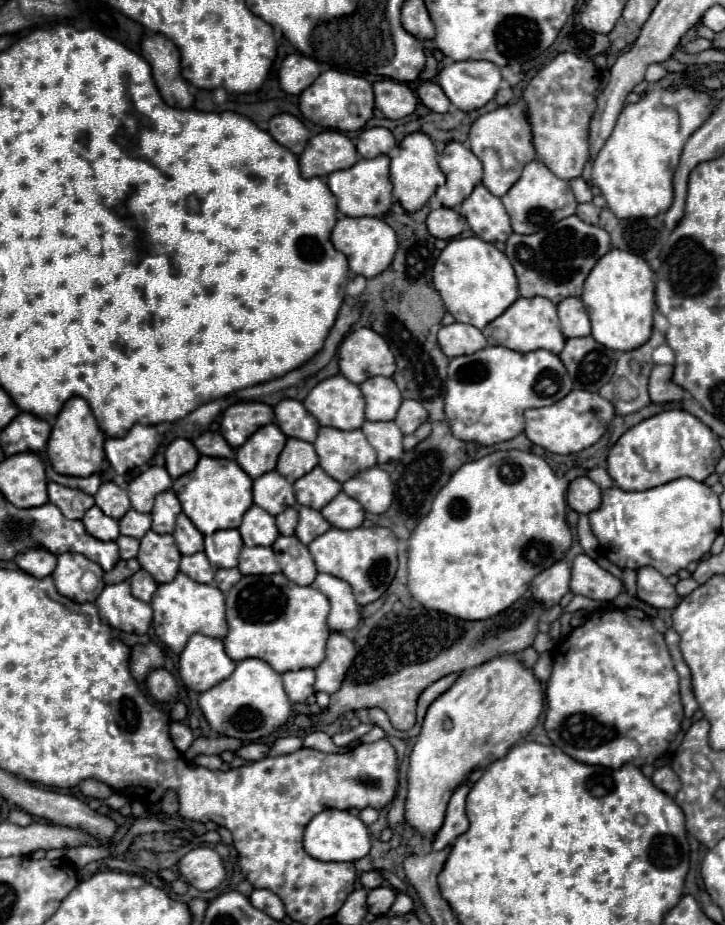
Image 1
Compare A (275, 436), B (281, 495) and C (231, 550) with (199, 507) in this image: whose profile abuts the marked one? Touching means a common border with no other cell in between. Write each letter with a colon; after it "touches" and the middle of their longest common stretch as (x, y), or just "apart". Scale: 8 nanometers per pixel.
A: touches (243, 469)
B: touches (252, 491)
C: touches (220, 529)

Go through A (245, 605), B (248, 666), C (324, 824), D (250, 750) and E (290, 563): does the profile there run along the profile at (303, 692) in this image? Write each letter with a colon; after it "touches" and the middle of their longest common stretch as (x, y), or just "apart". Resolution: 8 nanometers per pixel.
A: touches (297, 670)
B: touches (285, 689)
C: apart
D: apart
E: apart

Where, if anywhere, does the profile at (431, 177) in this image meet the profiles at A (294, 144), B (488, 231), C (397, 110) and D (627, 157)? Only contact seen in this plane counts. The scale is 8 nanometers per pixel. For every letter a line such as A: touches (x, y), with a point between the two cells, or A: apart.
A: apart
B: apart
C: apart
D: apart

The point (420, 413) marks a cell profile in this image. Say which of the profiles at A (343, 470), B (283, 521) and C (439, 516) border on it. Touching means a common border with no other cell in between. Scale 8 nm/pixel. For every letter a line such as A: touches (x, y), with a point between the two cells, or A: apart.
A: apart
B: apart
C: apart

